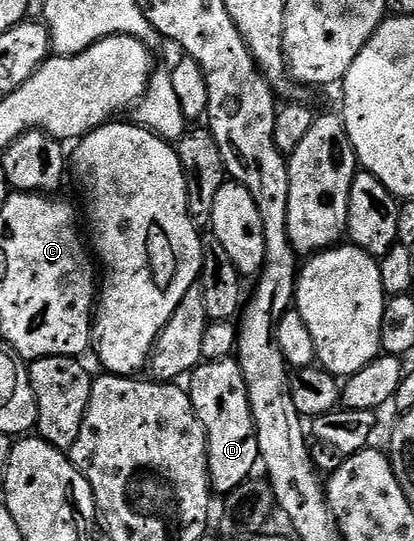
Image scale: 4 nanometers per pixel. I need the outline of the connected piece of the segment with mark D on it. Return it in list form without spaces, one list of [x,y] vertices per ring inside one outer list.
[[[234,357],[202,361],[189,375],[191,403],[207,433],[207,467],[216,495],[234,492],[260,465],[259,444],[243,373]]]

